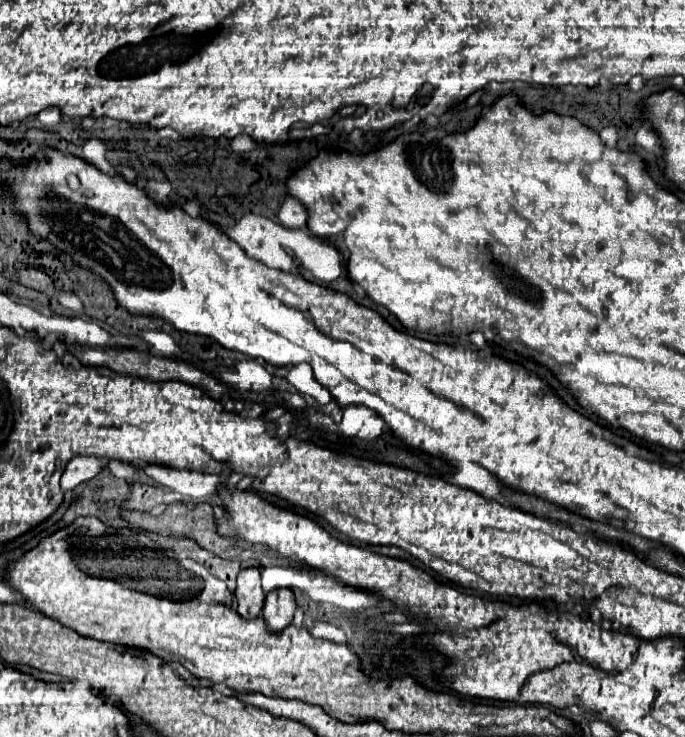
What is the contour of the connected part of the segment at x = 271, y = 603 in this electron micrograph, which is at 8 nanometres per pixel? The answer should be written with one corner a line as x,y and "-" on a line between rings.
273,589
267,593
263,619
267,621
271,631
281,631
283,627
287,627
287,623
293,621
295,605
297,603
291,589

